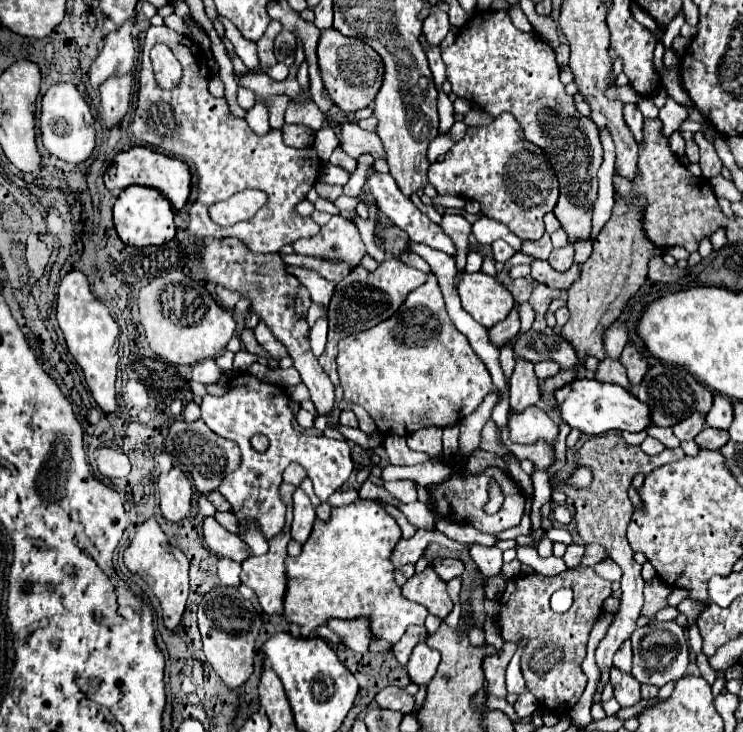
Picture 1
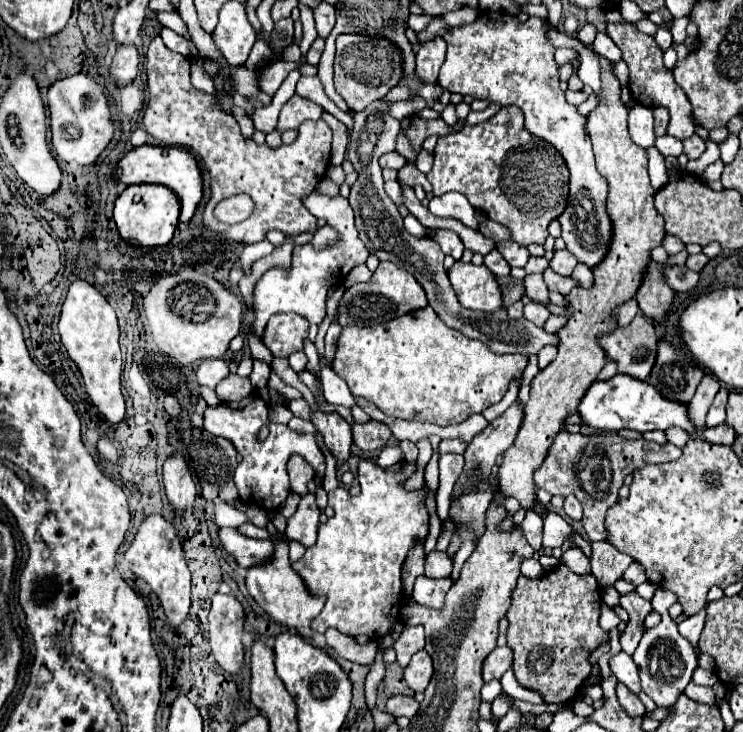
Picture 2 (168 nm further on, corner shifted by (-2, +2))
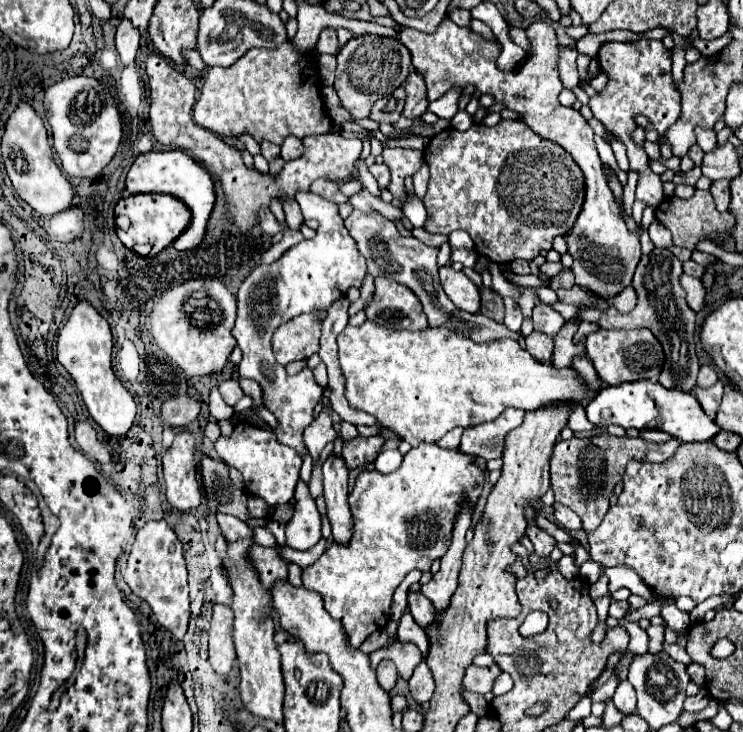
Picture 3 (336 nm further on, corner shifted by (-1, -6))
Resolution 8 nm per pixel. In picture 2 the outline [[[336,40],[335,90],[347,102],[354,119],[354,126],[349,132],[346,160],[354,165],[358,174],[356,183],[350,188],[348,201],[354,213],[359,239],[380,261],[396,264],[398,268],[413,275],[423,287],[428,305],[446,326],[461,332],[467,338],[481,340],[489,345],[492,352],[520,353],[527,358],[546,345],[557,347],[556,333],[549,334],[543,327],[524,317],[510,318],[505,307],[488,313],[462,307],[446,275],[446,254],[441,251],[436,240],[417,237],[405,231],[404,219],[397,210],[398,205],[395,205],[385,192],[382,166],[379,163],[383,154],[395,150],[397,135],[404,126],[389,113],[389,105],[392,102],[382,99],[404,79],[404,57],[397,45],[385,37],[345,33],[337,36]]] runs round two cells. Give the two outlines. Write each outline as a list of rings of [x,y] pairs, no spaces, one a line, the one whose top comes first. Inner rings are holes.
[[[340,34],[336,39],[334,59],[334,83],[337,94],[347,102],[352,113],[361,112],[369,103],[380,100],[393,87],[404,79],[404,57],[394,42],[385,37],[372,37],[362,34]]]
[[[383,99],[374,100],[361,112],[353,113],[354,126],[349,132],[346,160],[354,165],[358,174],[356,183],[350,188],[351,194],[348,201],[354,213],[359,239],[380,261],[396,264],[398,268],[413,275],[418,284],[423,287],[428,305],[446,326],[461,332],[467,338],[481,340],[489,345],[492,352],[520,353],[527,358],[546,345],[557,347],[556,333],[549,334],[543,327],[535,325],[534,322],[524,317],[510,318],[505,307],[488,313],[462,307],[446,275],[446,268],[444,268],[446,254],[441,251],[436,240],[429,237],[417,237],[405,231],[404,219],[397,210],[398,205],[395,205],[385,192],[384,179],[381,174],[382,166],[379,163],[379,158],[383,154],[395,150],[397,135],[404,126],[389,113],[391,103]]]

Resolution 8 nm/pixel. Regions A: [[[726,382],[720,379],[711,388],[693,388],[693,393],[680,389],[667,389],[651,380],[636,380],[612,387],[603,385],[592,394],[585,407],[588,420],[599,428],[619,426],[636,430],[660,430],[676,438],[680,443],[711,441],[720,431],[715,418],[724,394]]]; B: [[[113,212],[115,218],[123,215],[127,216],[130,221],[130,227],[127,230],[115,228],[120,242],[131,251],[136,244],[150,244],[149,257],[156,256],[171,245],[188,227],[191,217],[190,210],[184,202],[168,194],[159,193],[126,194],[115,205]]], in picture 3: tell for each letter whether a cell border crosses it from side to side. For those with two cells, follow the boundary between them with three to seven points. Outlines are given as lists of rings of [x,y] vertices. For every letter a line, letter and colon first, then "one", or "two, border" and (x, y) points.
A: two, border (693, 393), (702, 409), (714, 420)
B: one

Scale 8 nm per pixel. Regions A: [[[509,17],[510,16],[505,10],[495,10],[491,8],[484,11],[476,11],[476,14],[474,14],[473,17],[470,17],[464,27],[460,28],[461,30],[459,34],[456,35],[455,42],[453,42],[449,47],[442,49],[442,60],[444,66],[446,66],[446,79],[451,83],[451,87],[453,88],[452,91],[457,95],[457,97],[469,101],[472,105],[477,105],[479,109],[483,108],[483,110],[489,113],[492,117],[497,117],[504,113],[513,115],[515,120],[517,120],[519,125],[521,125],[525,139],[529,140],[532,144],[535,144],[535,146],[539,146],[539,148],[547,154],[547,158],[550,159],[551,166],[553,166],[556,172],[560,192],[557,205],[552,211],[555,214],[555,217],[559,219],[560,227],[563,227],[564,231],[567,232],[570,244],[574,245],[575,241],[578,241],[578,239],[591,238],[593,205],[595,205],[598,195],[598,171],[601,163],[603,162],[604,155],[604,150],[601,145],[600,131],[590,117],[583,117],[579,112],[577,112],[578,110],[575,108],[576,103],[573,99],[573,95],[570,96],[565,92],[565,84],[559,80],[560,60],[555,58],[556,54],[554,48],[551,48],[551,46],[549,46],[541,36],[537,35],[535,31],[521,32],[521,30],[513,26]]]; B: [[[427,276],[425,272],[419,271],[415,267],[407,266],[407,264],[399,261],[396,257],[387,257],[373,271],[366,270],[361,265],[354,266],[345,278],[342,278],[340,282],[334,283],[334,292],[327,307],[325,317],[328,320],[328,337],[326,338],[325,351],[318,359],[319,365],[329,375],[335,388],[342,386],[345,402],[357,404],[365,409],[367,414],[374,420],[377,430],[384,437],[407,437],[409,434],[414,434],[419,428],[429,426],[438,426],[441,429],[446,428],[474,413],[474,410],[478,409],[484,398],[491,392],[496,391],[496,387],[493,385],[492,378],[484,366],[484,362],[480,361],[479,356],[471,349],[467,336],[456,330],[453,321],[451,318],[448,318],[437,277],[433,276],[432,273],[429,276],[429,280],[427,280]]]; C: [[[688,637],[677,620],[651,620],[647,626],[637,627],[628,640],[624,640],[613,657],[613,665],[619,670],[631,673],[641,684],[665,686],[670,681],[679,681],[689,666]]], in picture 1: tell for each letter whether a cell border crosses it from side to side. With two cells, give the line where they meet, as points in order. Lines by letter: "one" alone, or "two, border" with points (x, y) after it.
A: one
B: two, border (426, 279), (388, 317), (363, 331), (350, 333), (337, 343), (335, 363), (341, 385)
C: two, border (630, 639), (631, 656), (630, 672)

